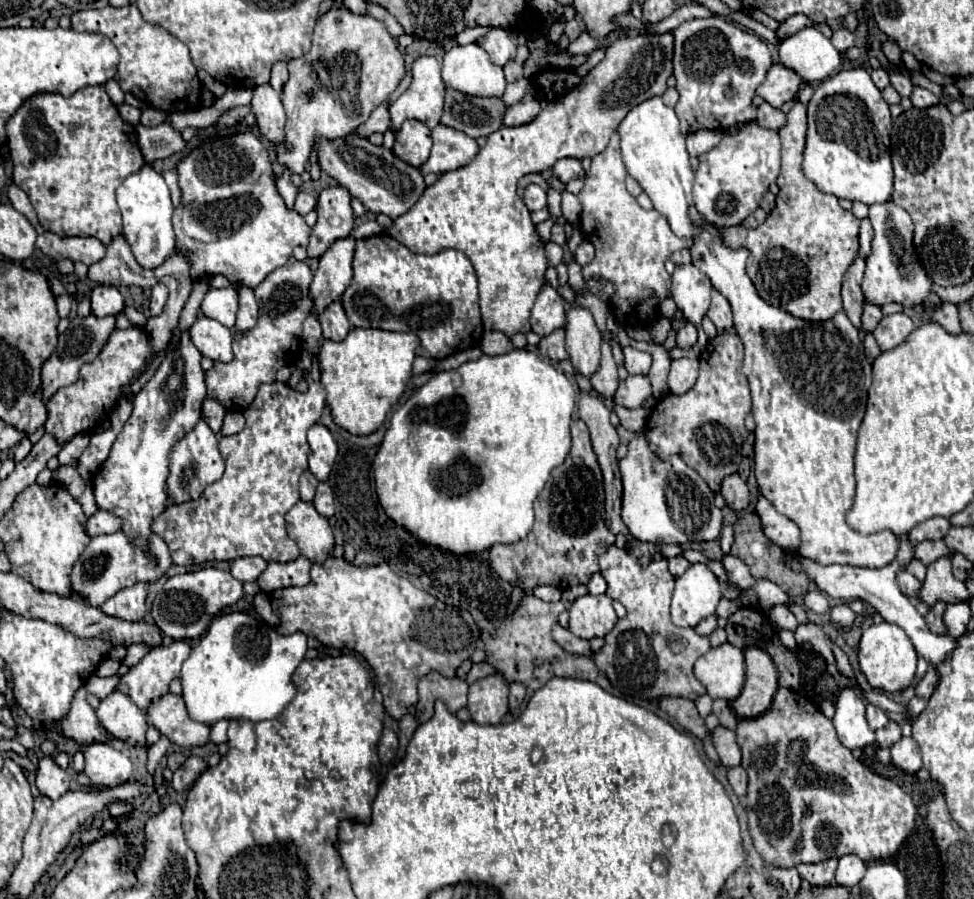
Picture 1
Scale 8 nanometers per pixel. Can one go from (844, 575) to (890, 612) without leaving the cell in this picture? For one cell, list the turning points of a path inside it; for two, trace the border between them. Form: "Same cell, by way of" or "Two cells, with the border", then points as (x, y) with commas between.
Same cell, by way of (864, 594)

